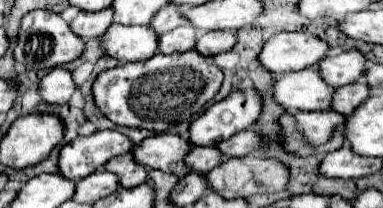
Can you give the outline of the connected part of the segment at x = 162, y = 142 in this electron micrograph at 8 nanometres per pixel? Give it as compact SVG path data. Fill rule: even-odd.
M152 135L146 137L142 143L134 145L130 155L136 163L150 167L150 169L160 169L166 173L174 175L186 175L188 169L184 165L186 153L192 149L188 139L178 137L178 135Z

